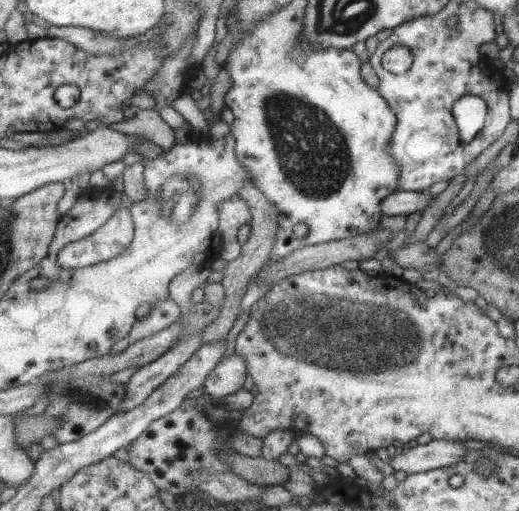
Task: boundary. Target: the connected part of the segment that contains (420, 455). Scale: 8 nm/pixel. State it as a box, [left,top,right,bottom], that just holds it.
[388,439,467,474]

